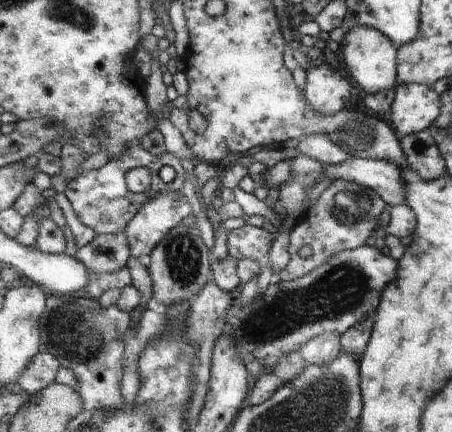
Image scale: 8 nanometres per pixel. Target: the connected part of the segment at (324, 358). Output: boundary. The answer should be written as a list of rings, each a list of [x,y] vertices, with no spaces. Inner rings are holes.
[[[325,332],[304,344],[300,350],[308,364],[329,364],[344,352],[339,334]]]

